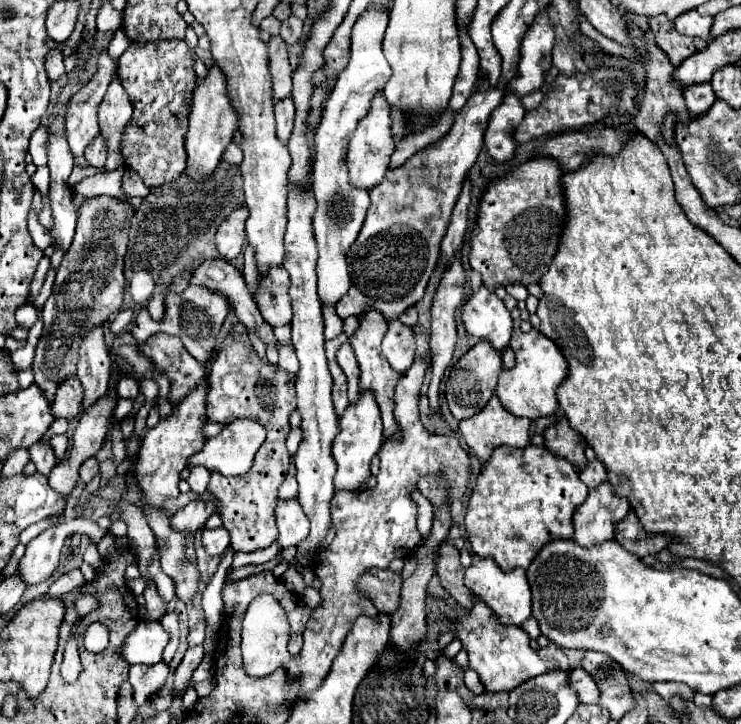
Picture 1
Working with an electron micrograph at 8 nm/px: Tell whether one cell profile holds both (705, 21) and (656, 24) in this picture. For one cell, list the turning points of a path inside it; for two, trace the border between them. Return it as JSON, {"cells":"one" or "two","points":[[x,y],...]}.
{"cells":"two","points":[[672,22],[672,26],[680,34],[685,34],[686,36],[696,38],[703,38],[704,40],[707,40],[707,43]]}

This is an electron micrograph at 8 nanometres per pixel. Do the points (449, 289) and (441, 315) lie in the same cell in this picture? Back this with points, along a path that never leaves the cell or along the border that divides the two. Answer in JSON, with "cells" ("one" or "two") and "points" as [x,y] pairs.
{"cells":"one","points":[[449,305]]}

